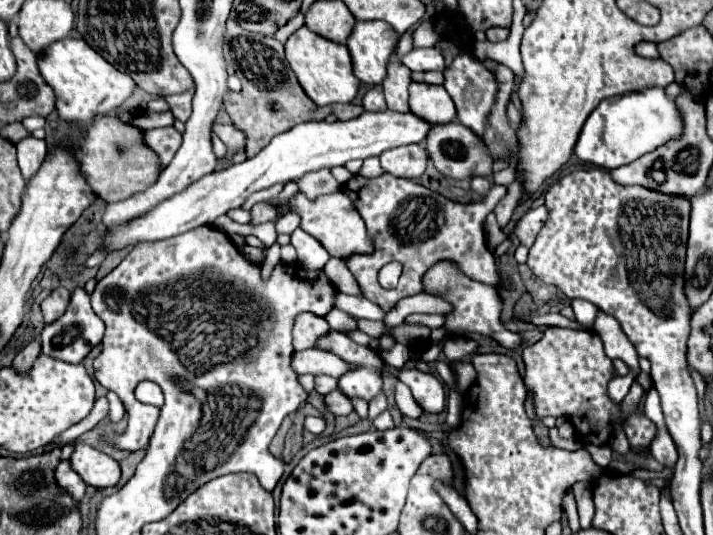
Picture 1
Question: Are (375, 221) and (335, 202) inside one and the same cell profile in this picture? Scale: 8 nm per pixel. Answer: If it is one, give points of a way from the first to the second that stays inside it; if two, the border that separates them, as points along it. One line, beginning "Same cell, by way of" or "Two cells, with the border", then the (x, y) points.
Two cells, with the border (342, 189), (345, 194), (349, 194), (353, 198), (355, 208), (362, 216), (368, 235), (374, 244), (374, 252), (372, 254), (348, 257), (345, 260)

